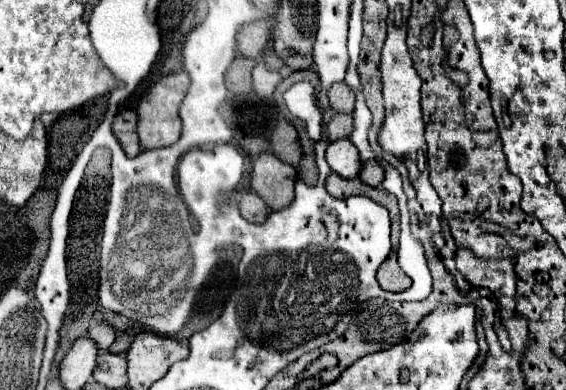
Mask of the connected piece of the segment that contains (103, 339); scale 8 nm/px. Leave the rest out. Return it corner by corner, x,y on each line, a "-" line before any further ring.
98,322
98,324
92,324
90,330
88,330
88,336
96,342
98,350
108,350
110,344
114,342
114,328
106,322

